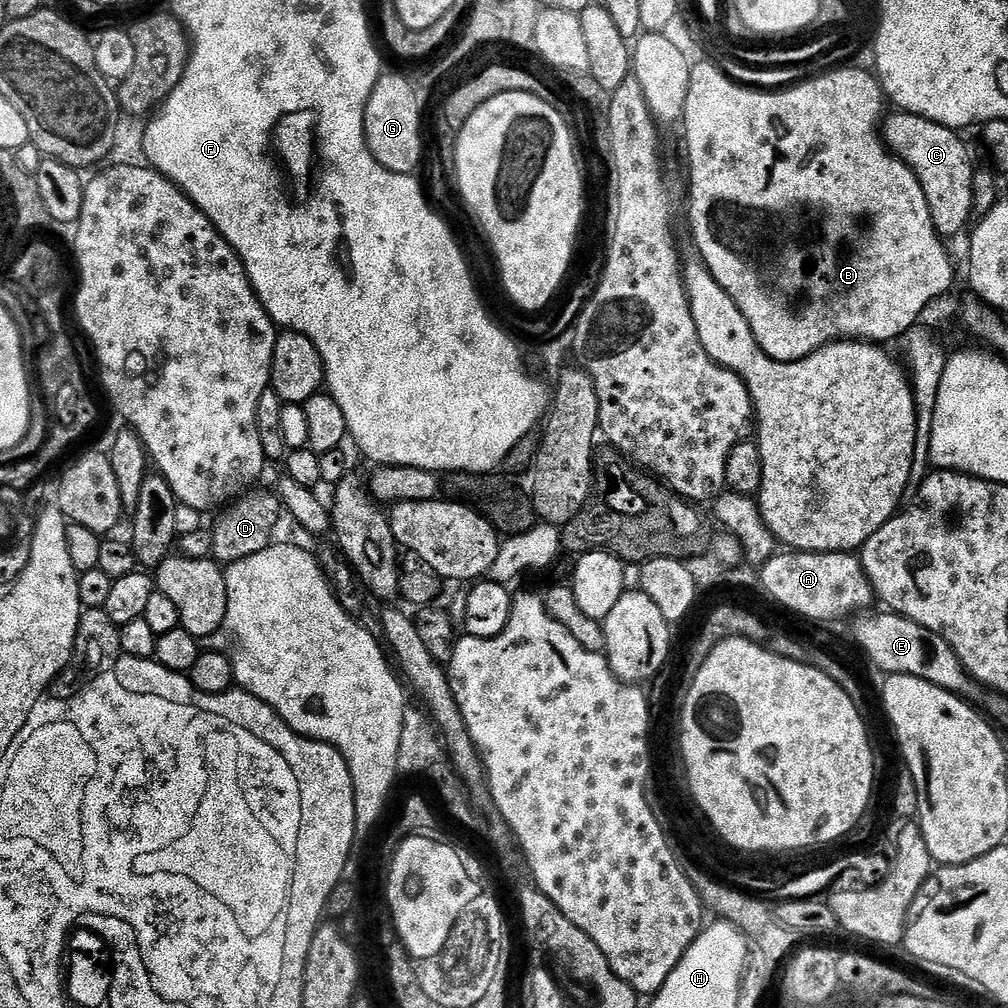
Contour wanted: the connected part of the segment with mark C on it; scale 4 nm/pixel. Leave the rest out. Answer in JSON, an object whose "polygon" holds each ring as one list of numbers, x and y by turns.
{"polygon":[[903,110,889,111,882,120,882,139,888,151,895,153,918,178,930,206,931,220,944,238,958,233,974,214,973,178,976,170,972,168,968,150,959,136,955,129]]}

